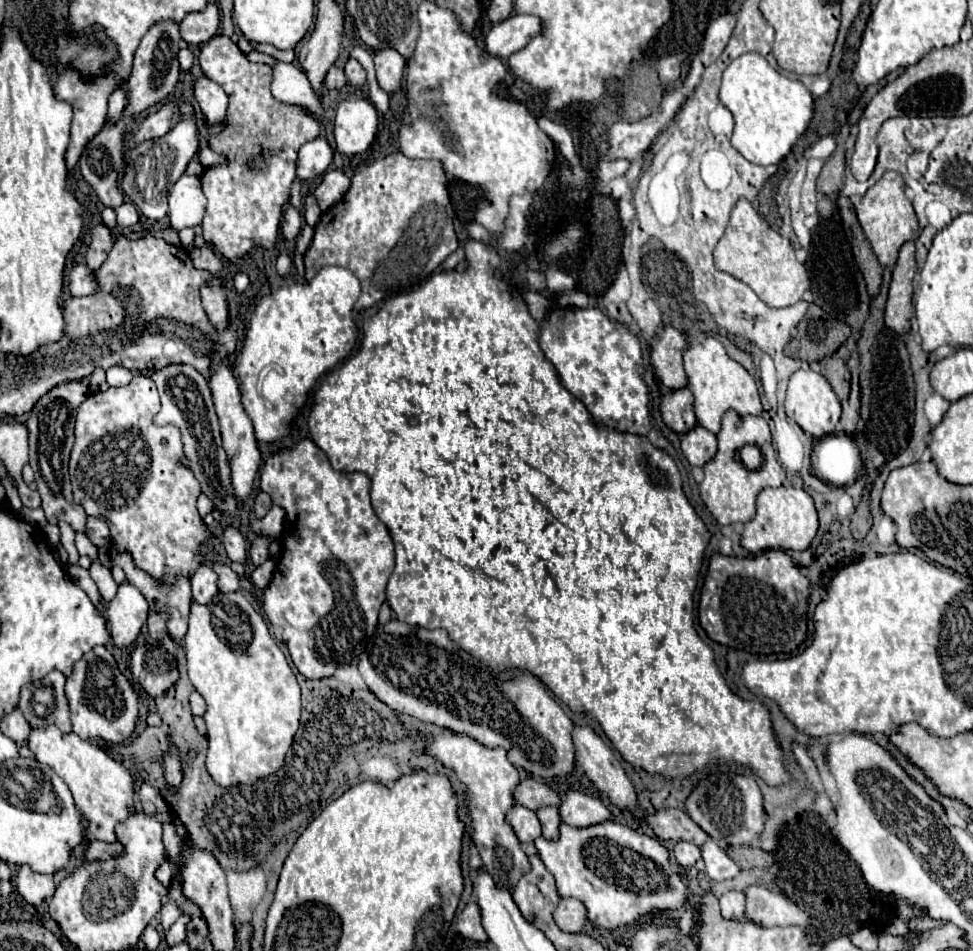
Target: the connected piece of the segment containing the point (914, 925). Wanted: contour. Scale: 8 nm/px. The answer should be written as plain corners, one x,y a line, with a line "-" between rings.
928,918
923,919
910,919
907,923
908,928
916,931
924,931
926,929
932,929
936,927
941,927
947,924
945,921
936,921

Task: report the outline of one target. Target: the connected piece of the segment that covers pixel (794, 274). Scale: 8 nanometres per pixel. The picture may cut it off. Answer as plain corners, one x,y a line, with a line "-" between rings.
740,199
732,209
726,233
714,247
714,265
752,287
752,291
770,307
794,305
810,287
806,267
796,261
790,241
770,229
770,225
746,199

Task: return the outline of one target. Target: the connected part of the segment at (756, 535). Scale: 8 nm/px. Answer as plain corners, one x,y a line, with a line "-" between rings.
790,485
782,487
766,487
756,497
756,515
744,525
740,545
750,553
766,551
766,549
792,549
804,551
812,543
818,531
818,513
812,497
804,489
794,489

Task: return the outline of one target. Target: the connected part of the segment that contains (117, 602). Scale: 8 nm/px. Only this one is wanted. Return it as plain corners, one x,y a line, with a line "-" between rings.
132,583
120,585
118,595
110,601
106,613
112,643
116,647
128,647
130,643
134,643
148,619
148,613
150,607
144,595

